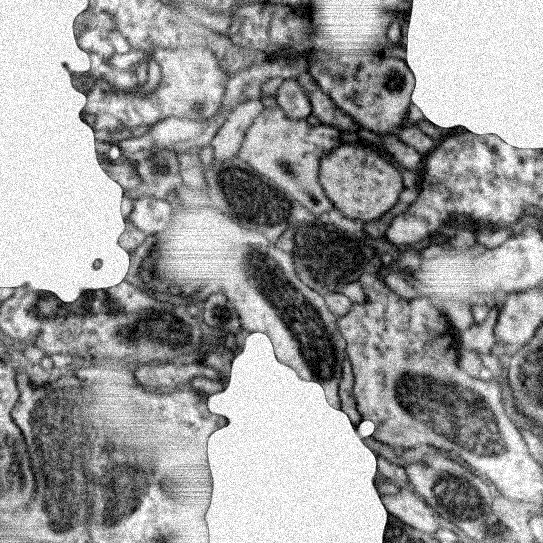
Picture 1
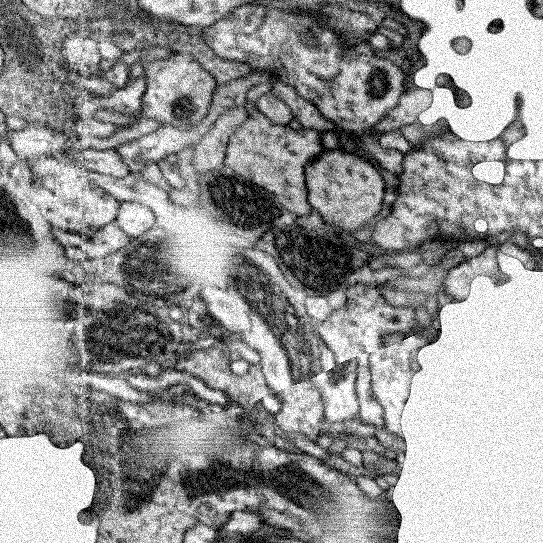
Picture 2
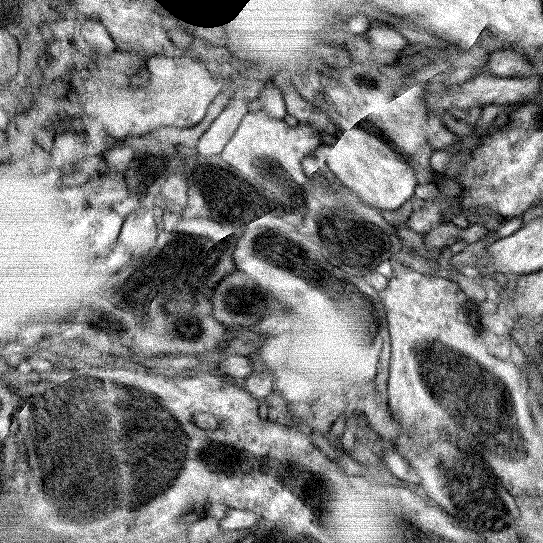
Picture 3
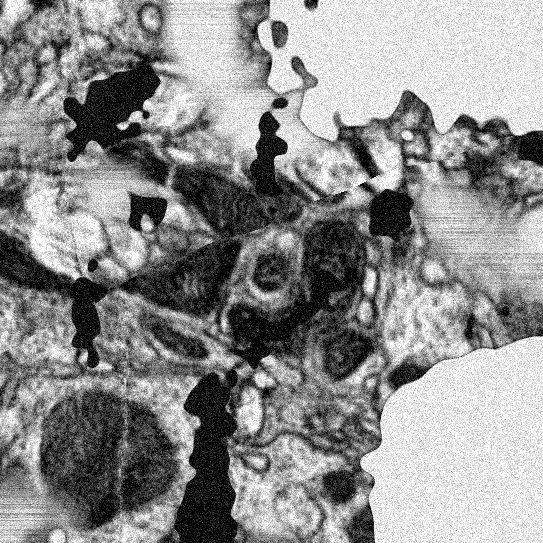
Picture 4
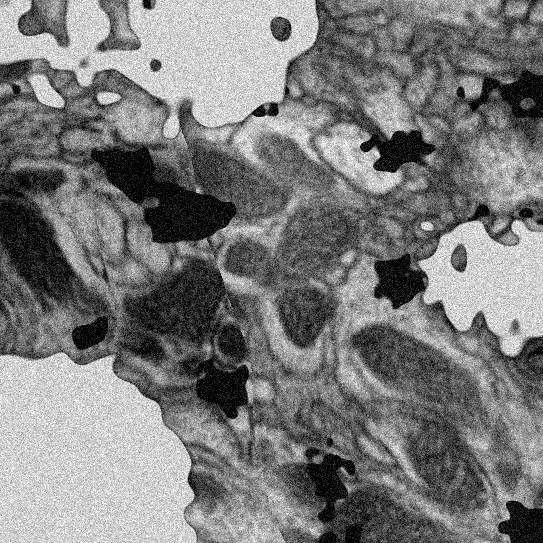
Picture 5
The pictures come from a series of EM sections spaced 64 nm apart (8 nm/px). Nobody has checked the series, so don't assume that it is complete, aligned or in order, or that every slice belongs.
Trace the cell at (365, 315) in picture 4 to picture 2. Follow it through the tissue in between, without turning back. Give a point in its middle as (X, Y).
(318, 308)

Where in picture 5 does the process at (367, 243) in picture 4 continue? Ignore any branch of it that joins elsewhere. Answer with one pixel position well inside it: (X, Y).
(370, 243)

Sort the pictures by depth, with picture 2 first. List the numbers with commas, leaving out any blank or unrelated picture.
2, 1, 3, 5, 4

